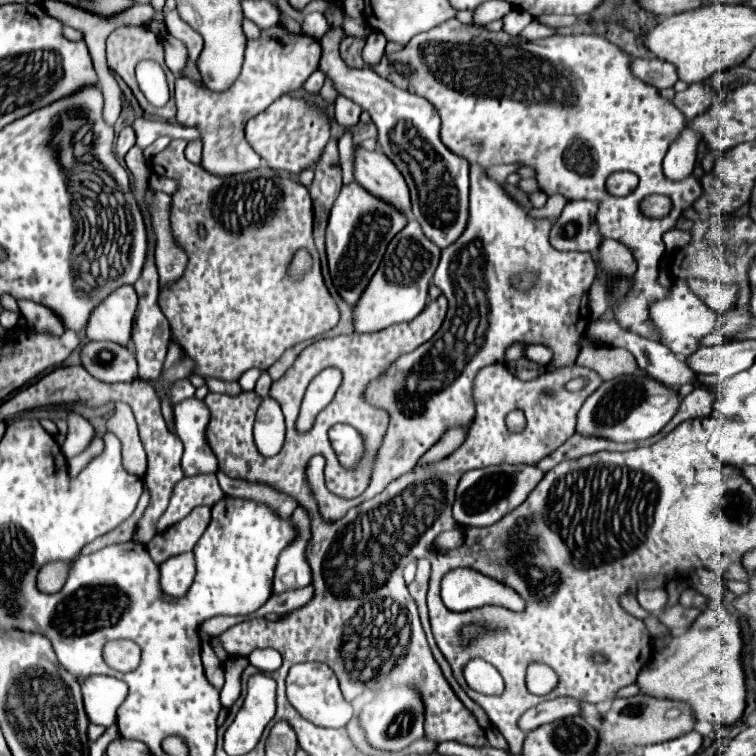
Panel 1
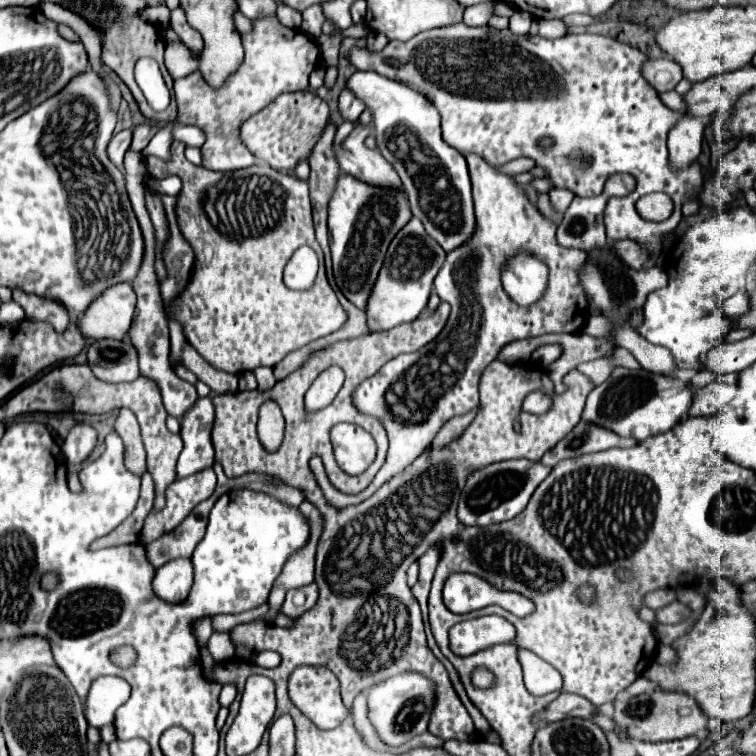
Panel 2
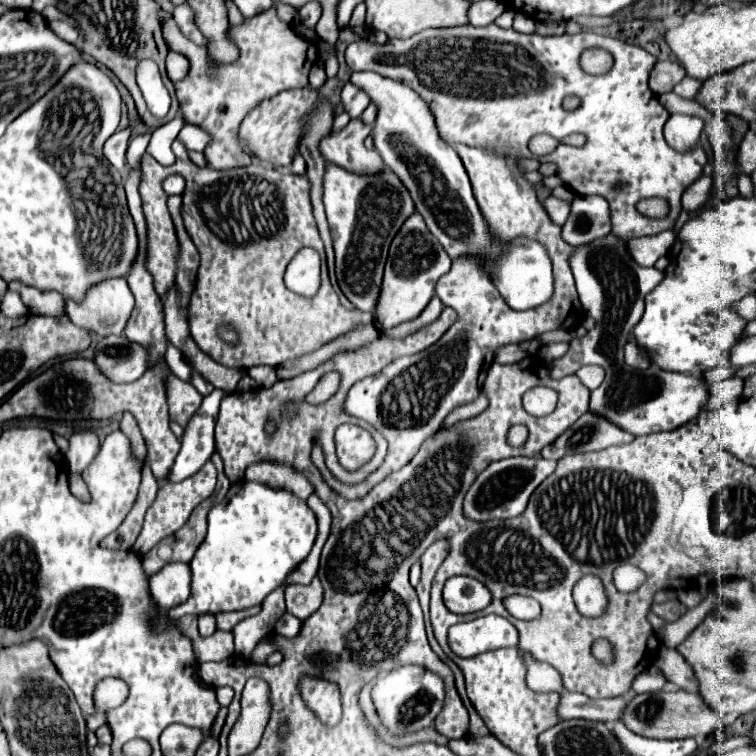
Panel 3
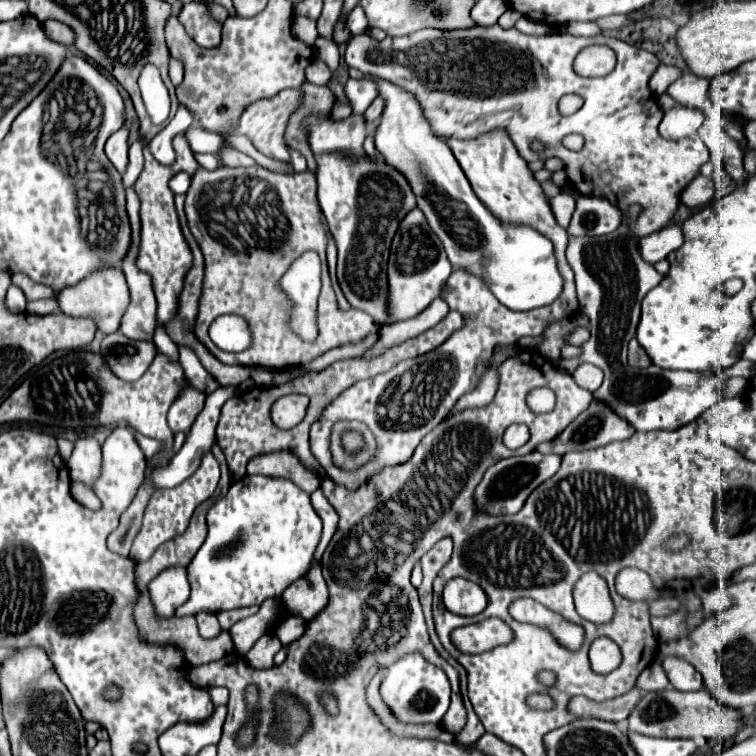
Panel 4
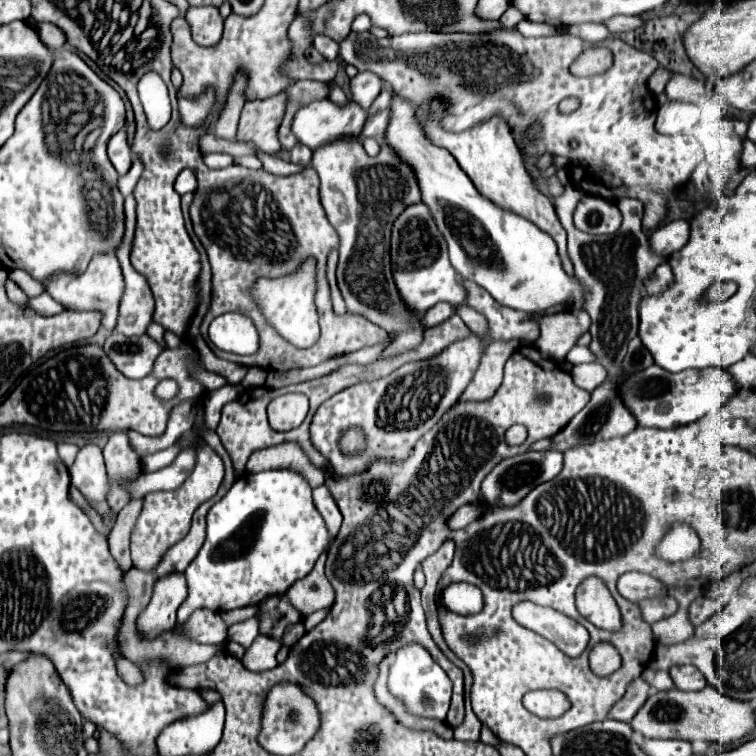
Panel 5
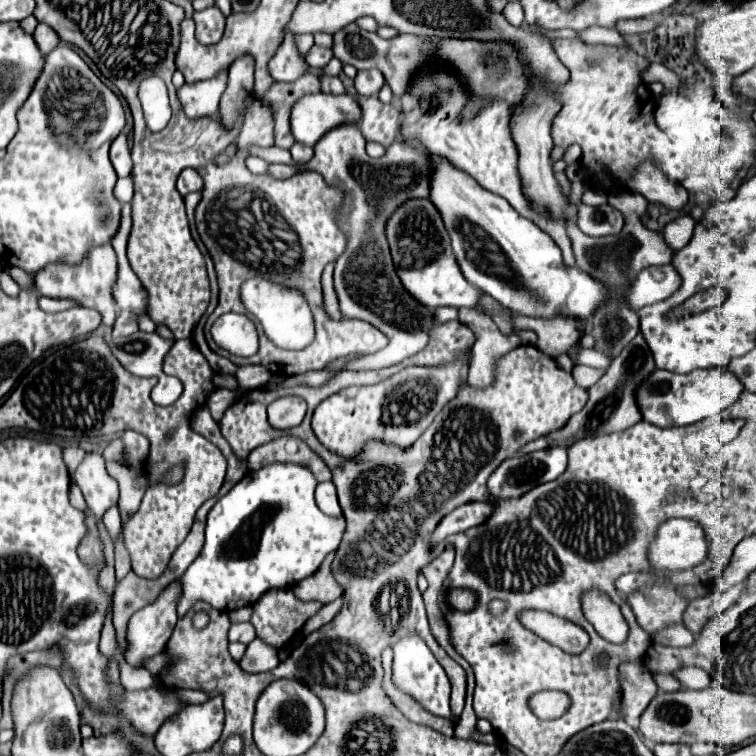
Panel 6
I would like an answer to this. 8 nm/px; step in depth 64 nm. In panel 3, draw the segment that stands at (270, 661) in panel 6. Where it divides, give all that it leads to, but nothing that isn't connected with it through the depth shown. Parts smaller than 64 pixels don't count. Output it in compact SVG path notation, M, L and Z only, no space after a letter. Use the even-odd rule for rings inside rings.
M260 642L258 648L256 648L254 654L252 654L252 660L254 660L256 664L262 664L270 652L274 652L274 646L268 644L268 642Z

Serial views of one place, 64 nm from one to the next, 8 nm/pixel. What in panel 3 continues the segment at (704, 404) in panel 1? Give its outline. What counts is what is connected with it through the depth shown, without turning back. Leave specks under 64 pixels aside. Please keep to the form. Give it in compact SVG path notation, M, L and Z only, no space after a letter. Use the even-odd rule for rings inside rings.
M728 378L724 382L718 382L718 384L712 384L710 386L710 400L708 404L704 406L704 410L716 410L716 408L722 408L724 404L730 404L730 402L736 402L740 398L740 392L742 392L742 380L740 378Z

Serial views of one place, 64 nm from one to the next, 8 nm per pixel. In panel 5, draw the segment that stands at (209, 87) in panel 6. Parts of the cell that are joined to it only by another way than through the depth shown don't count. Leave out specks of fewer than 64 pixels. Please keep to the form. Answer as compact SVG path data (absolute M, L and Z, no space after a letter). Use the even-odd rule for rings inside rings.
M206 90L204 94L200 94L194 100L188 100L188 98L180 96L178 98L180 122L184 126L198 126L198 124L202 124L202 120L208 116L212 104L214 104L214 92L212 90Z

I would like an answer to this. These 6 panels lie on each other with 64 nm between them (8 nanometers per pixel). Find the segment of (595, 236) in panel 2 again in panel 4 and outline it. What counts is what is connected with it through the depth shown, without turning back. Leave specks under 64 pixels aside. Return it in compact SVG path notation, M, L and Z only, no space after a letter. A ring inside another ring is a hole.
M578 196L576 210L570 226L566 228L570 238L580 236L604 236L614 232L622 222L622 212L600 196Z

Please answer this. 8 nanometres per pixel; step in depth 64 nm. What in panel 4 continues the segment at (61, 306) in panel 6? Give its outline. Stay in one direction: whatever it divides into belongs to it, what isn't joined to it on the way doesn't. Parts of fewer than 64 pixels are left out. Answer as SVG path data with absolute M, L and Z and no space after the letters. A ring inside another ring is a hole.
M36 300L36 302L28 302L28 314L48 314L48 312L56 312L58 304L54 300Z

